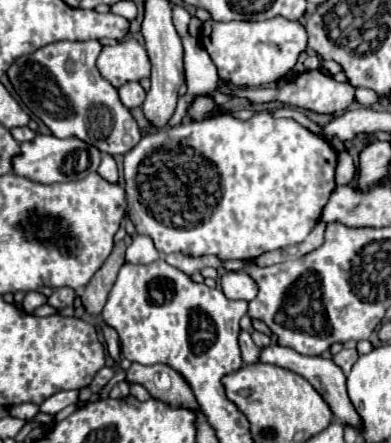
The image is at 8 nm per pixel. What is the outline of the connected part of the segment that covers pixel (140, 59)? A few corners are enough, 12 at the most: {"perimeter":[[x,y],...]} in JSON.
{"perimeter":[[136,39],[104,47],[98,71],[116,89],[150,77]]}

